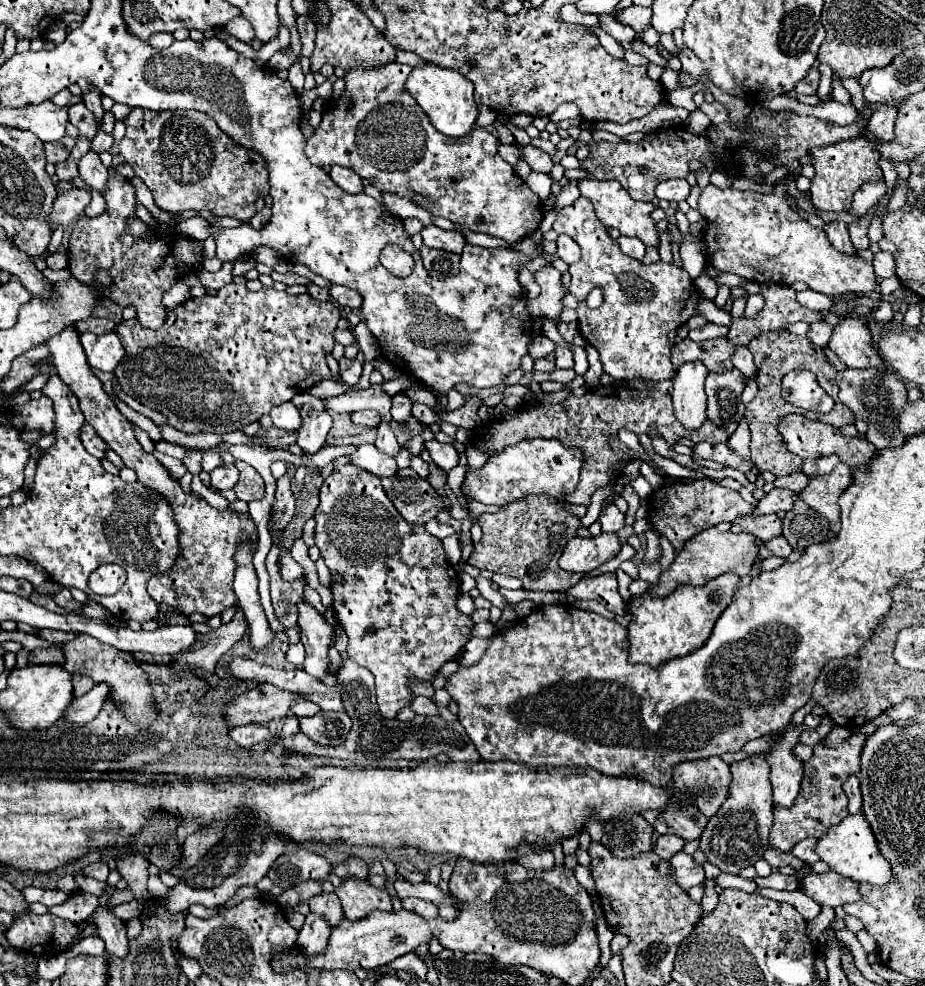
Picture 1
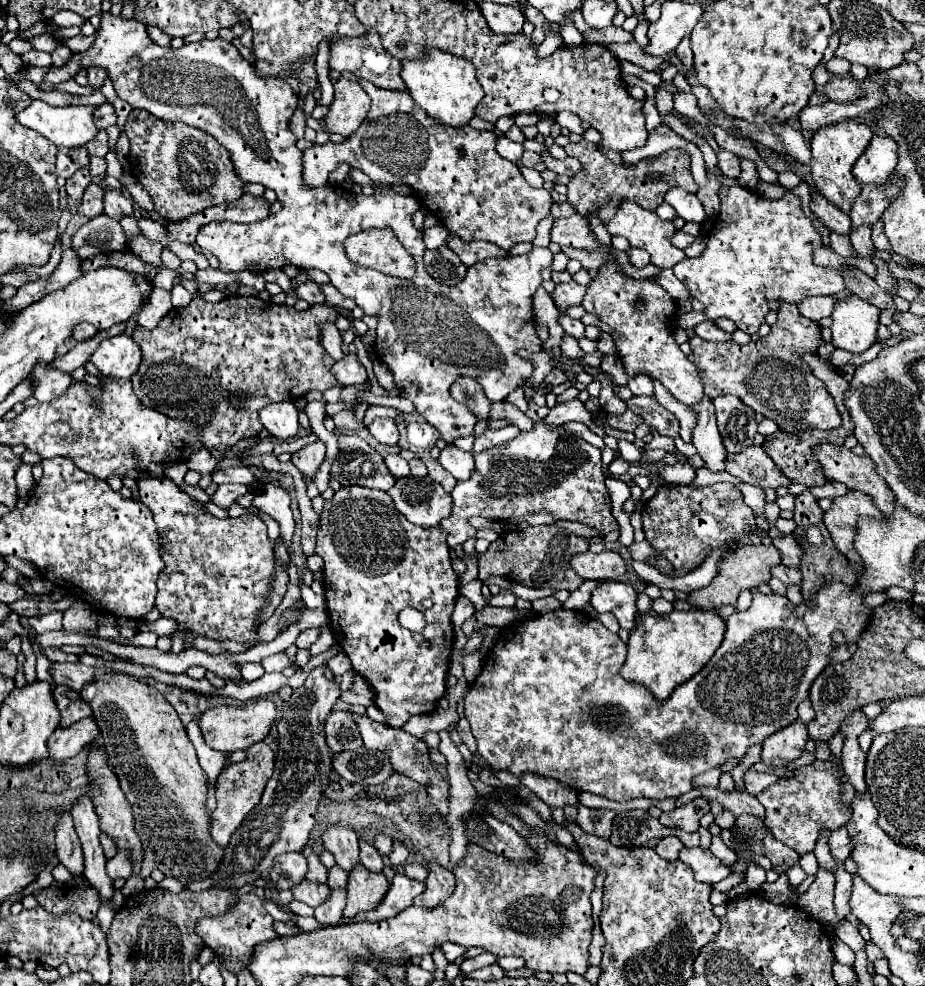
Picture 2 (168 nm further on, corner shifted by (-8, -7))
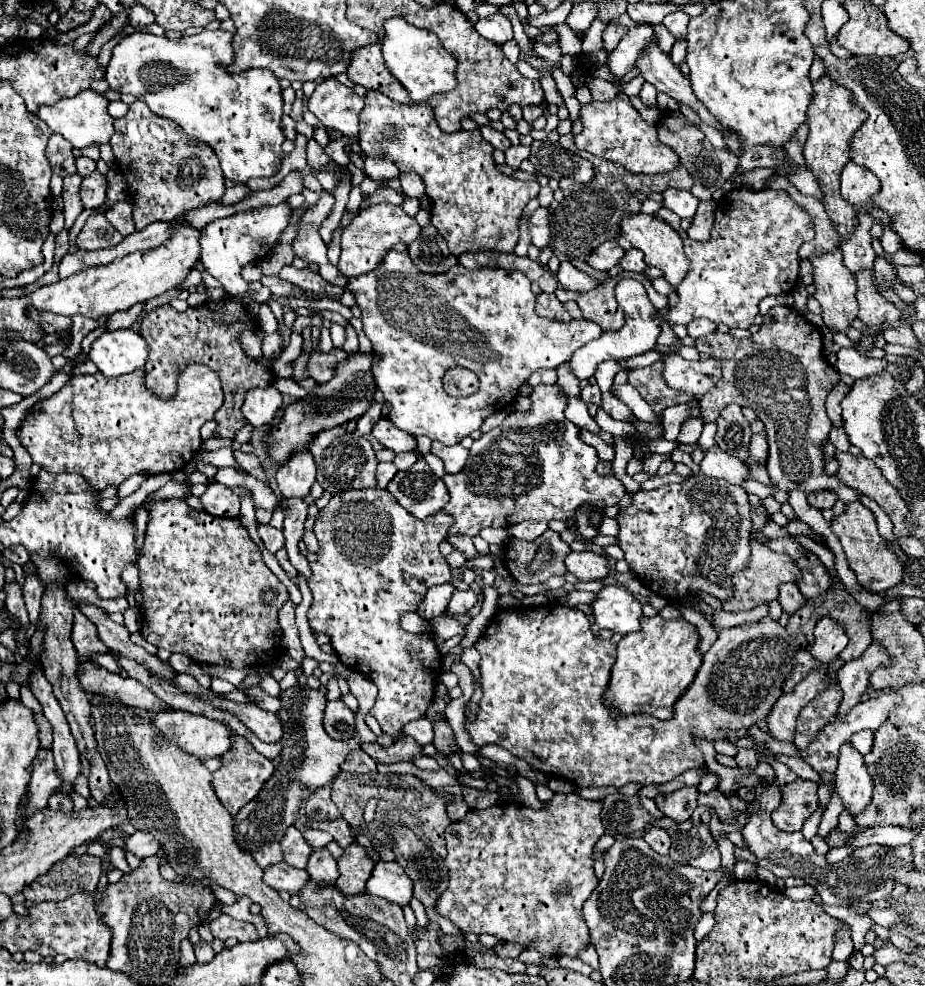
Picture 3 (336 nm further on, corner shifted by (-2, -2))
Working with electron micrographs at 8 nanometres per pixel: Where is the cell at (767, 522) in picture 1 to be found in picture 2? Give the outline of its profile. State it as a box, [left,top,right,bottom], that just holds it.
[772,536,802,568]

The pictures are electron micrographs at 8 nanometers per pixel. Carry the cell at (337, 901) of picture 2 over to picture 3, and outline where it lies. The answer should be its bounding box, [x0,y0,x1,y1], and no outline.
[308,847,338,887]

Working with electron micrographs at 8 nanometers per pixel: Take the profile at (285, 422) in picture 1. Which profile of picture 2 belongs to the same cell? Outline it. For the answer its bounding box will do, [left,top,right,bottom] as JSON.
[260,402,298,440]

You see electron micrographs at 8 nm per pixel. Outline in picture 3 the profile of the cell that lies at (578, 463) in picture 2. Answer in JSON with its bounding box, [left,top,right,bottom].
[442,385,626,537]

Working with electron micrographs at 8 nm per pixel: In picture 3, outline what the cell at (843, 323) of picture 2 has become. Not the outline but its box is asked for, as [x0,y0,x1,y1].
[814,249,858,333]

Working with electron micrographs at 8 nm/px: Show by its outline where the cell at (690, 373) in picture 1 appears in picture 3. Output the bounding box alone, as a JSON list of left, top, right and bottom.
[700,445,748,485]

